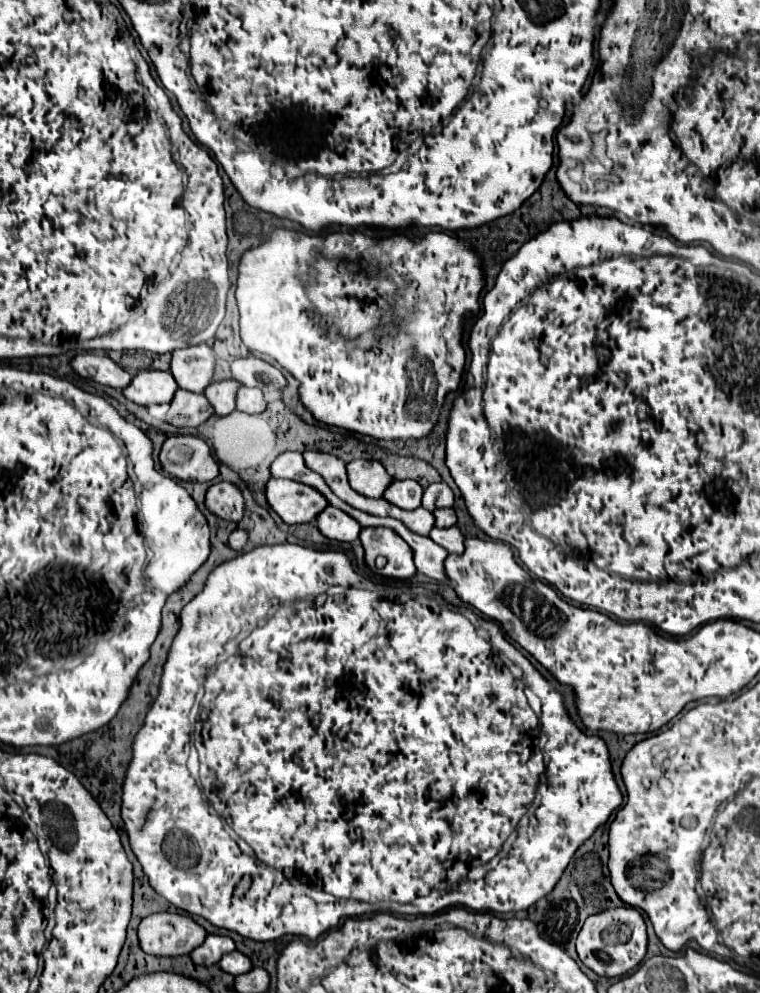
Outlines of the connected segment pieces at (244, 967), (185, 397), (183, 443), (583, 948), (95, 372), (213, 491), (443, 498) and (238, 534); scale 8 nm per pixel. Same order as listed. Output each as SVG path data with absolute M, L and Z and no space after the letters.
M240 951L228 953L226 957L220 959L218 965L220 965L222 971L226 971L226 973L230 973L230 975L242 975L242 973L246 973L246 971L252 967L250 959L248 959L246 955L242 955Z
M178 389L178 393L174 395L174 401L170 403L170 409L166 413L166 421L178 429L198 427L212 413L214 413L214 409L202 393L190 393L190 391Z
M172 435L160 449L162 469L182 481L212 481L218 477L218 463L204 439L194 435Z
M616 907L590 915L576 938L576 952L580 961L604 977L624 977L630 973L644 959L646 945L646 923L640 911L634 907Z
M78 353L72 361L70 367L74 373L78 373L84 379L92 379L100 385L108 385L114 389L124 389L130 385L132 375L118 367L110 357L102 355L90 355L90 353Z
M222 481L222 483L214 483L204 497L206 509L226 521L240 521L244 515L244 499L242 493L236 485Z
M444 481L432 483L422 497L422 507L428 511L440 509L440 507L452 507L452 503L454 503L454 493Z
M236 529L230 537L228 537L228 545L230 545L230 549L234 549L234 551L240 551L244 545L246 545L246 531L244 529Z

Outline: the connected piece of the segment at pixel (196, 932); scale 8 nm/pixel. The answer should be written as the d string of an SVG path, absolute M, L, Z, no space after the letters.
M154 913L140 921L140 949L156 957L180 957L206 939L206 931L188 915Z

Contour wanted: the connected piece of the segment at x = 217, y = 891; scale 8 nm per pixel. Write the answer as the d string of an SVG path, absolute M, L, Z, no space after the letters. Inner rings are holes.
M282 543L282 545L262 545L262 547L256 547L256 549L252 549L252 551L248 551L248 553L242 553L242 555L238 555L238 557L234 557L234 559L230 559L230 561L226 561L226 563L222 563L222 565L218 565L218 567L216 567L216 569L214 569L214 571L212 571L212 573L210 573L210 577L208 577L208 581L206 581L206 585L204 585L204 589L202 589L202 593L200 593L200 595L196 595L196 597L194 597L194 599L192 599L192 601L190 601L190 603L188 603L188 605L186 605L186 607L184 607L184 609L182 609L182 613L180 613L180 621L182 621L182 627L180 627L180 629L179 629L179 631L178 631L178 633L177 633L177 634L176 634L176 637L174 637L174 643L172 643L172 646L171 646L171 648L170 648L170 655L168 655L168 657L167 657L167 660L166 660L166 665L164 665L164 669L163 669L163 674L162 674L162 685L160 685L160 693L158 693L158 697L156 697L156 701L154 701L154 705L152 705L152 707L150 707L150 711L148 711L148 715L146 715L146 721L144 721L144 727L142 727L142 729L140 729L140 733L138 733L138 735L136 735L136 741L134 741L134 757L132 757L132 761L130 761L130 767L128 767L128 771L126 771L126 781L124 781L124 795L122 795L122 819L124 819L124 827L126 827L126 833L128 833L128 837L130 837L130 847L132 847L132 851L134 851L134 855L136 855L136 857L138 857L138 861L140 861L140 865L142 865L142 867L144 867L144 873L146 873L146 875L148 875L148 879L150 879L150 885L152 885L152 887L154 887L154 889L156 889L156 891L158 891L158 893L160 893L160 895L162 895L162 897L164 897L164 899L168 899L168 901L170 901L170 903L172 903L172 905L174 905L174 907L180 907L180 909L184 909L184 911L188 911L188 913L190 913L190 915L200 915L200 917L204 917L204 919L206 919L206 921L210 921L210 923L212 923L212 925L216 925L216 927L224 927L224 929L228 929L228 931L234 931L234 933L238 933L238 935L242 935L242 937L248 937L248 939L254 939L254 941L272 941L272 939L278 939L278 937L282 937L282 935L298 935L298 937L308 937L308 939L318 939L318 937L320 937L320 935L322 935L322 933L326 933L326 931L328 931L328 929L332 929L332 927L336 927L336 925L338 925L338 923L340 923L340 919L346 919L346 917L362 917L362 915L372 915L372 913L378 913L378 911L390 911L390 909L394 909L394 907L398 907L398 905L390 905L390 903L406 903L406 905L408 905L408 903L412 903L412 901L414 901L414 899L416 899L416 897L424 897L424 895L430 895L430 893L432 893L432 891L434 891L434 889L436 889L436 891L444 891L444 889L448 889L448 891L444 891L444 893L442 893L442 895L440 895L440 897L438 897L438 899L436 899L436 901L434 901L434 903L432 903L432 909L436 909L436 911L440 911L440 909L446 909L446 907L452 907L452 905L464 905L464 907L469 907L469 908L468 908L468 909L470 909L470 910L473 910L473 911L492 911L492 913L510 913L510 911L522 911L522 909L528 909L528 907L530 907L530 905L534 905L534 903L536 903L536 901L538 901L538 899L540 899L540 897L544 897L544 895L548 895L548 893L550 893L550 891L552 891L552 889L554 889L554 885L556 885L556 883L558 883L558 879L560 879L560 877L562 877L562 873L564 873L564 869L566 869L566 865L568 865L568 863L570 863L570 859L572 859L572 855L574 855L574 853L576 853L576 849L578 849L578 847L580 847L580 845L582 845L582 841L586 841L586 839L588 839L588 837L590 837L590 835L592 835L592 833L594 833L594 831L596 831L596 827L598 827L598 825L602 825L602 823L606 823L606 821L608 821L608 817L610 817L610 815L612 815L612 811L614 811L614 809L618 809L618 807L620 807L620 805L622 805L622 793L620 793L620 791L618 791L618 785L616 785L616 781L614 781L614 775L612 775L612 769L610 769L610 759L608 759L608 749L606 749L606 743L604 743L604 741L602 741L602 739L600 739L600 737L594 737L594 735L586 735L586 733L584 733L584 731L582 731L582 729L578 729L578 727L576 727L576 725L574 725L574 723L572 723L572 721L570 721L570 717L568 717L568 713L566 713L566 707L564 707L564 699L562 699L562 695L560 695L560 693L558 693L558 691L554 691L554 689L552 689L552 687L550 687L550 685L548 685L548 681L546 681L546 679L544 679L544 677L542 677L542 675L540 675L540 673L538 673L538 671L536 671L536 669L534 669L534 667L532 667L532 663L530 663L530 661L528 661L528 659L526 659L526 657L524 657L524 655L522 655L522 653L520 653L520 651L518 651L518 649L516 649L516 647L514 647L514 645L510 645L510 643L508 643L508 641L506 641L506 637L505 637L505 635L504 635L504 633L503 633L503 632L502 632L502 629L501 629L501 627L500 627L500 625L499 625L499 624L498 624L498 623L496 623L496 622L495 622L495 621L490 621L490 619L487 619L487 618L484 618L484 617L483 617L483 616L482 616L482 615L481 615L481 614L479 614L479 613L477 613L477 612L476 612L476 611L475 611L475 610L473 610L473 611L472 611L472 609L471 609L471 607L468 607L468 606L464 606L464 607L455 607L455 606L452 606L452 605L450 605L450 604L448 604L448 603L447 603L447 602L446 602L446 601L445 601L445 600L444 600L444 599L443 599L443 598L442 598L442 597L441 597L441 595L440 595L440 594L431 594L431 596L430 596L430 593L429 593L429 592L426 592L426 591L424 591L424 590L421 590L421 591L420 591L420 594L419 594L419 585L418 585L418 586L411 586L411 585L407 585L407 586L406 586L406 588L404 588L404 589L402 589L402 588L400 588L400 587L399 587L399 588L398 588L398 589L397 589L397 586L391 586L391 585L385 585L385 584L382 584L382 583L380 583L380 582L377 582L377 581L371 581L371 579L369 579L369 578L366 578L366 577L364 577L364 576L363 576L363 575L361 575L361 574L359 574L359 573L358 573L358 572L356 572L356 571L355 571L355 570L354 570L354 568L352 568L352 565L350 565L350 560L349 560L349 558L348 558L348 557L347 557L347 555L344 555L344 552L343 552L343 551L335 551L335 550L325 550L325 551L316 551L316 549L308 549L308 547L300 547L300 545L292 545L292 543ZM203 685L204 685L204 689L206 689L206 693L204 693L204 699L202 699L202 711L204 711L204 725L202 725L202 743L200 743L200 745L198 745L198 753L200 753L200 781L202 781L202 789L204 789L204 793L206 793L206 795L208 795L208 801L210 801L210 803L212 803L212 805L214 805L214 813L211 813L211 811L210 811L210 807L208 807L208 803L206 803L206 801L205 801L205 797L204 797L204 795L203 795L203 792L202 792L202 790L201 790L201 789L200 789L200 787L198 787L198 785L196 785L196 783L197 783L197 780L198 780L198 778L199 778L199 760L198 760L198 753L197 753L197 751L196 751L196 749L195 749L195 747L194 747L194 745L191 745L191 744L193 744L193 743L192 743L192 737L193 737L193 734L194 734L194 731L195 731L195 726L196 726L196 724L195 724L195 723L194 723L194 722L191 722L191 718L190 718L190 711L191 711L191 708L192 708L192 706L193 706L193 704L192 704L192 703L194 703L194 695L196 695L196 692L197 692L197 693L198 693L198 691L199 691L199 692L200 692L200 687L203 687ZM538 718L539 718L539 721L542 721L542 733L544 733L544 735L546 735L546 737L548 737L548 743L546 743L546 753L548 753L548 755L550 755L550 761L548 761L548 765L546 765L546 773L544 773L544 761L542 761L542 749L540 749L540 747L538 747L538 745L536 745L536 737L538 737L538 733L540 733L540 731L538 731ZM542 773L544 773L544 775L546 775L546 779L548 779L548 784L547 784L547 785L546 785L546 789L547 789L547 791L546 791L546 793L544 793L544 795L542 795L542 801L540 801L540 805L538 805L538 809L536 809L536 811L534 811L534 815L532 815L532 817L530 817L530 825L526 825L526 827L522 827L522 829L518 829L518 841L514 841L514 843L512 843L512 847L510 847L510 851L508 851L508 855L506 855L506 857L504 857L504 859L500 859L500 863L498 863L498 865L496 865L496 869L494 869L494 871L490 871L490 873L486 873L486 877L484 877L484 879L478 879L478 881L466 881L466 875L468 875L468 869L470 869L470 867L472 867L472 865L484 865L484 863L488 863L488 861L490 861L490 859L492 859L492 857L496 857L496 855L498 855L498 851L500 851L500 847L502 847L502 843L504 843L504 841L506 841L506 839L508 839L508 835L510 835L510 833L512 833L512 831L514 831L514 829L516 829L516 825L518 825L518 821L520 821L520 817L522 817L522 815L524 815L524 813L526 813L526 811L528 811L528 807L530 807L530 805L532 805L532 801L534 801L534 791L536 791L536 787L538 787L538 783L540 783L540 777L542 777ZM226 829L233 829L233 836L230 836L230 833L228 833L228 831L226 831ZM244 875L250 875L250 877L252 877L252 887L250 887L250 891L248 891L248 893L244 893L244 895L242 895L242 897L236 897L236 895L234 895L234 887L236 887L236 883L238 883L238 881L240 881L240 879L242 879L242 877L244 877Z

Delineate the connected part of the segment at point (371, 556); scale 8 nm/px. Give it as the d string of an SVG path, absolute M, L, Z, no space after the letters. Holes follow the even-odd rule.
M368 527L360 531L360 541L364 547L364 561L374 573L392 579L410 579L416 573L410 545L406 545L406 541L402 541L394 531L386 527ZM378 555L388 559L384 569L374 567Z

